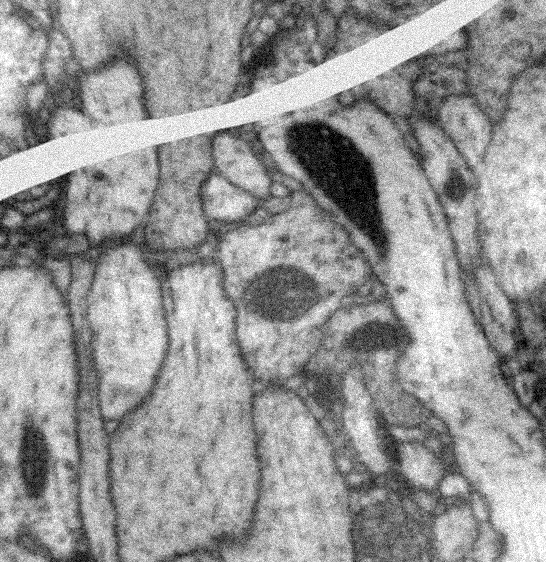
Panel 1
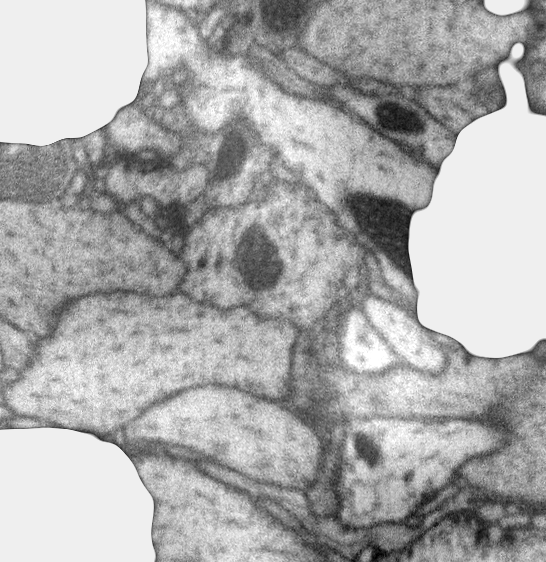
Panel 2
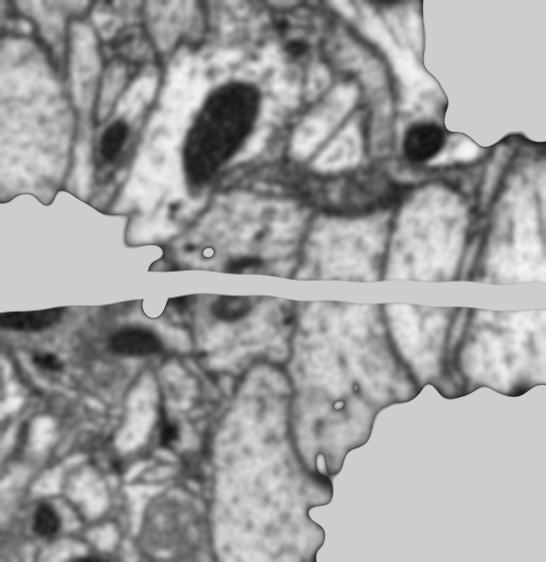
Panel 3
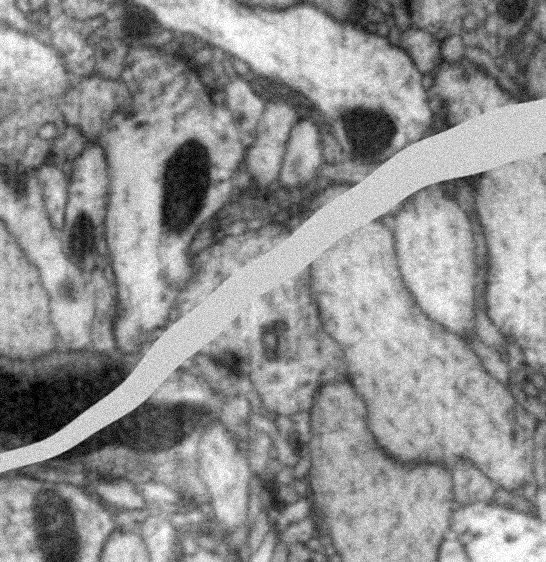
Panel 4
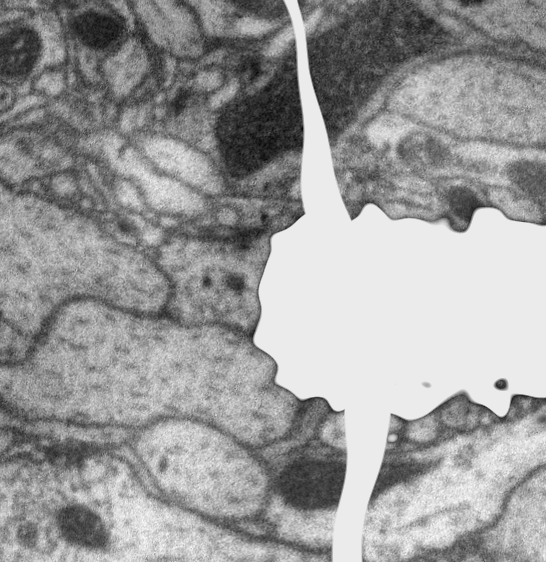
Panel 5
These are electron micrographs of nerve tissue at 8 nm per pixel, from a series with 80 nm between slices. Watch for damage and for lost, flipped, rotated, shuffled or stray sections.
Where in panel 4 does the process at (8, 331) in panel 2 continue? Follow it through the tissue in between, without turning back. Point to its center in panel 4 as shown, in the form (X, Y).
(471, 486)

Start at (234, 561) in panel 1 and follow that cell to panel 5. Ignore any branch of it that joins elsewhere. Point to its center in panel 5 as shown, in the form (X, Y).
(19, 254)

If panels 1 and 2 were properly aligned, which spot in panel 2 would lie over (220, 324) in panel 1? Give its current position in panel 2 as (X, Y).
(227, 329)

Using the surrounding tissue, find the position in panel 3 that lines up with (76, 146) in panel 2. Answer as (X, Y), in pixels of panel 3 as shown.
(151, 493)

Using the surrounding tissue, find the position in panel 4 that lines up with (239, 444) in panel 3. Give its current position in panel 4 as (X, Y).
(336, 484)

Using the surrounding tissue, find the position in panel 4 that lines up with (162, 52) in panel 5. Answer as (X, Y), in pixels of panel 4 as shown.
(153, 545)

